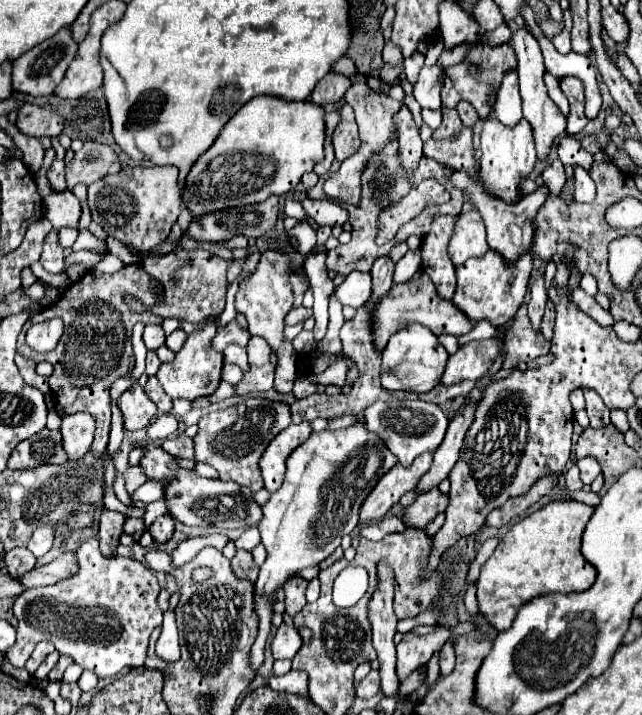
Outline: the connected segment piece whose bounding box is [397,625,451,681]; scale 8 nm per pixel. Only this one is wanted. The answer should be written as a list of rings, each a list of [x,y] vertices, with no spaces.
[[[437,627],[429,635],[413,635],[405,633],[403,641],[397,645],[397,677],[405,681],[419,665],[425,665],[435,651],[439,651],[445,641],[451,637],[451,631],[445,627]]]

